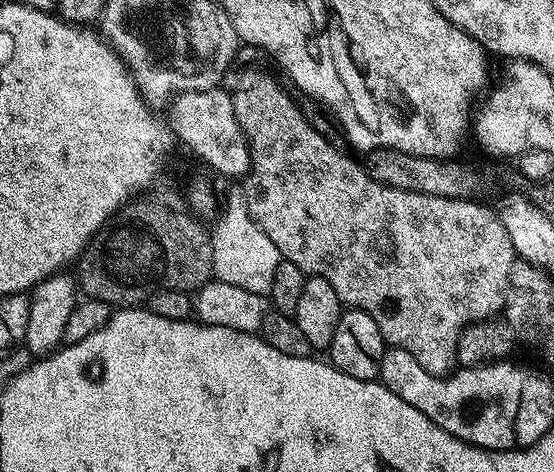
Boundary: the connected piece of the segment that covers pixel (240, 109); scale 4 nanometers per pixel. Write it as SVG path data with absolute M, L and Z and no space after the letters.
M240 89L232 93L234 115L248 139L248 150L252 166L248 168L242 181L244 198L248 204L248 213L270 235L270 243L278 247L283 260L294 263L306 275L321 277L338 291L341 306L349 309L361 309L378 323L378 331L382 331L385 342L393 349L401 349L414 359L430 375L447 377L457 368L456 348L458 341L468 325L477 325L480 321L495 318L503 310L504 301L508 297L508 272L518 259L516 249L512 246L510 235L500 221L499 212L494 208L487 209L480 205L479 200L459 201L458 199L442 199L438 195L422 195L414 191L402 191L380 181L370 179L367 168L360 165L352 157L347 157L340 149L335 149L310 122L304 118L304 113L280 89Z

